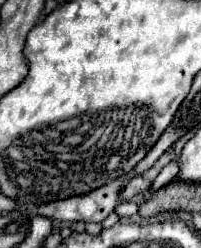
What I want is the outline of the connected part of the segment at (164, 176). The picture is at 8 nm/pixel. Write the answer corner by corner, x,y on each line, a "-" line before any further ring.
171,161
161,170
157,178
154,180
150,191
144,194
143,197
146,198
148,195
150,196
150,194
155,192
155,190
159,190
159,188
162,188
165,184
168,184
177,175
178,170
179,167
177,161

